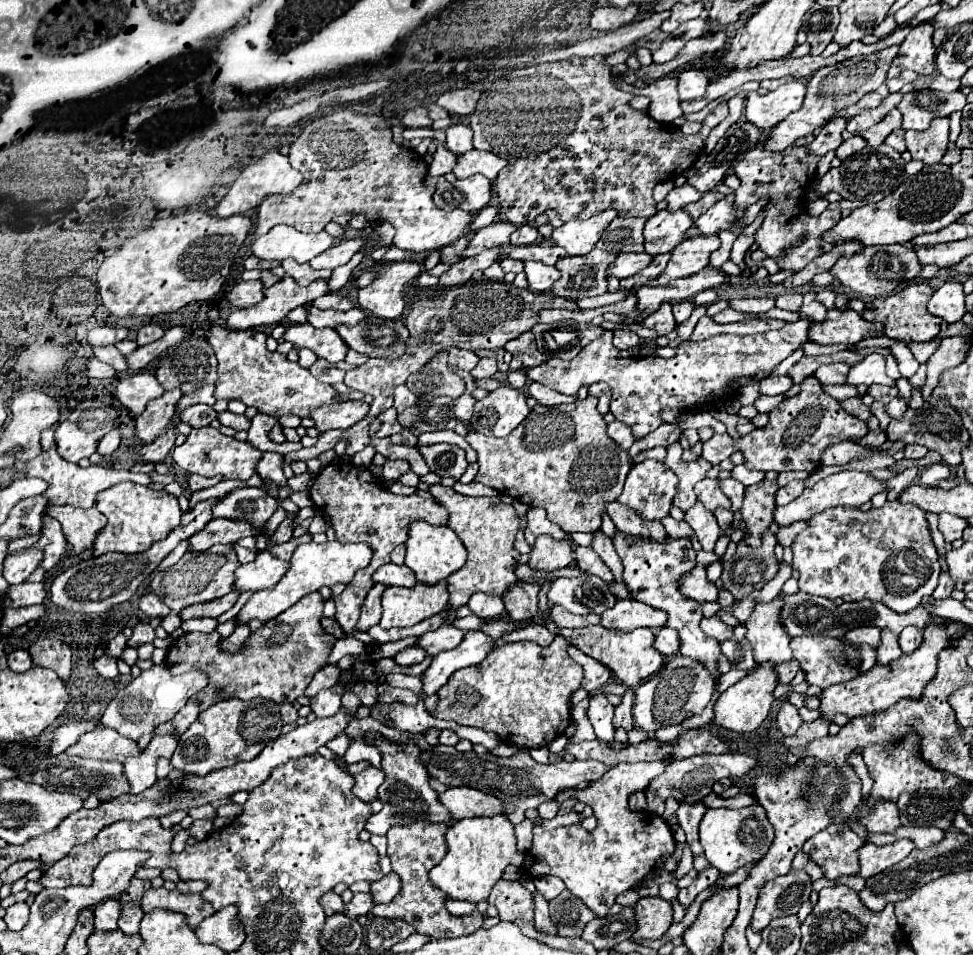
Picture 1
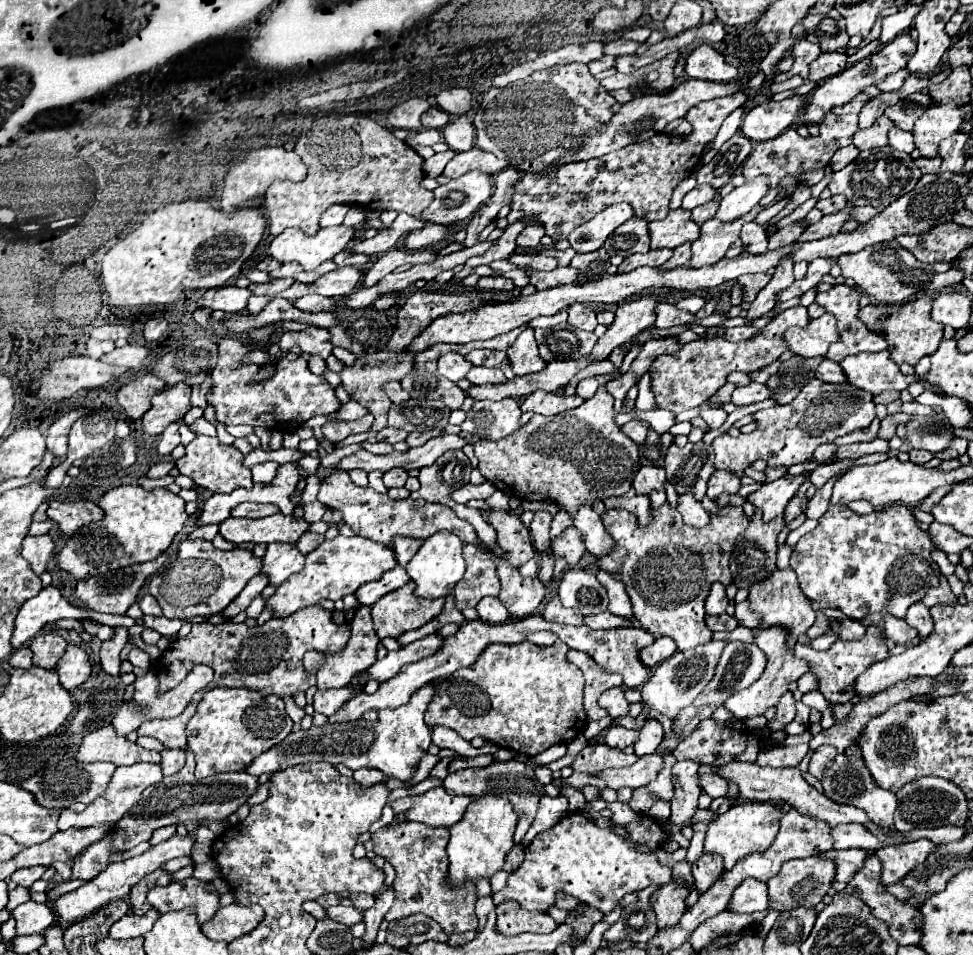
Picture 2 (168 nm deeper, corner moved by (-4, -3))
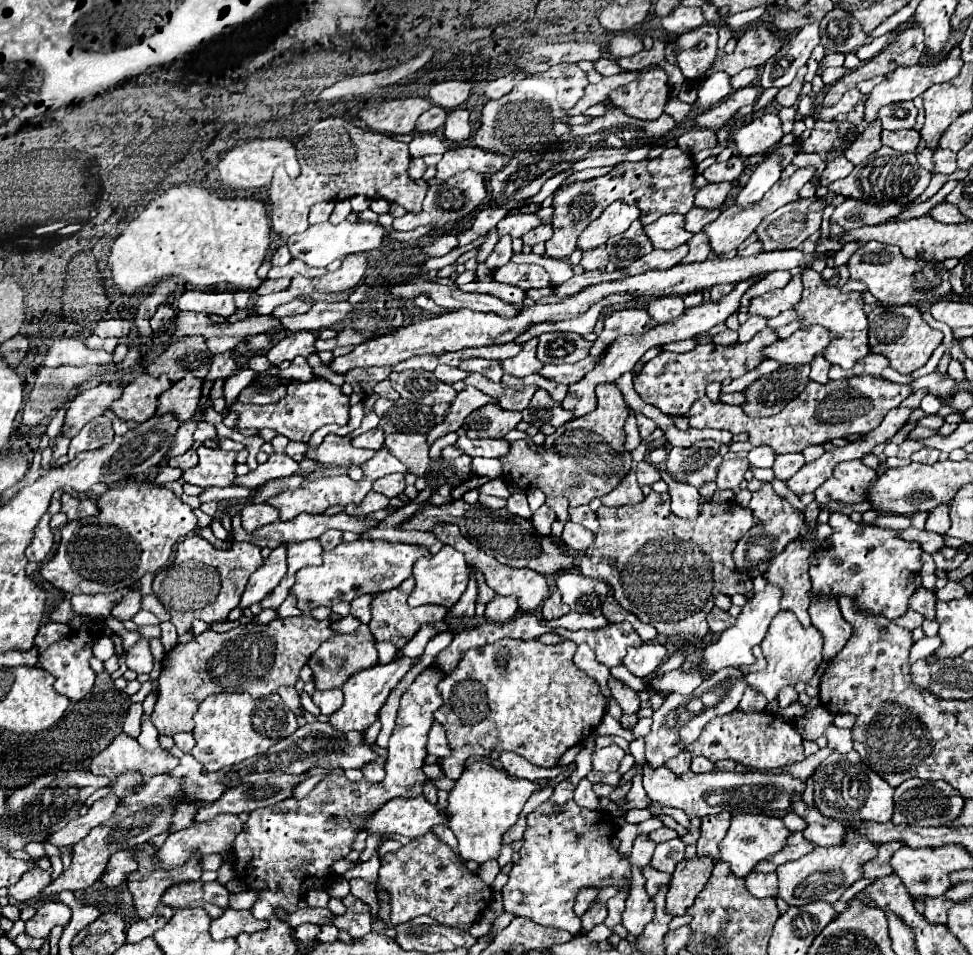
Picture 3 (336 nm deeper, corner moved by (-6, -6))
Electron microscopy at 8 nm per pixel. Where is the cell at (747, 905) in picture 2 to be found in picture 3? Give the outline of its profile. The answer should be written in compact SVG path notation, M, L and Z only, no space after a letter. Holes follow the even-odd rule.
M750 872L746 878L746 888L754 898L766 898L766 896L776 896L778 894L778 880L776 872L772 874L762 874L762 872Z

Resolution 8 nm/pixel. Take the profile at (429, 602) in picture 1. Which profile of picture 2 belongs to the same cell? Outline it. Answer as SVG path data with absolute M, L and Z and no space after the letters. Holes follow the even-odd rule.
M408 581L404 587L386 593L372 605L372 621L376 635L384 637L400 637L410 629L422 627L432 617L438 617L444 607L444 597L440 599L418 599L412 597L414 583Z

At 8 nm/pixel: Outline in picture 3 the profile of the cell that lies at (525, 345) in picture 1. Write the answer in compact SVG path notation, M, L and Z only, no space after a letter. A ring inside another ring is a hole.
M532 338L524 344L522 352L514 358L506 358L502 360L502 368L506 374L512 374L512 376L528 376L528 374L536 374L542 370L542 362L536 358L536 344L538 344L538 338Z

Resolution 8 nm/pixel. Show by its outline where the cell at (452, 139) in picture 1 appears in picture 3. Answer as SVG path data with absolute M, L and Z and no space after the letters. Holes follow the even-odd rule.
M458 108L448 112L448 120L444 126L444 136L450 142L464 142L468 140L472 134L472 126L468 120L468 110L466 108Z

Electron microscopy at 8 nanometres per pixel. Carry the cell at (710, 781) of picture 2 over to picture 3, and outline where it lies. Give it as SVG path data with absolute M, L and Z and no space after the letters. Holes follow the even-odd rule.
M700 756L692 759L691 770L694 773L706 773L714 769L714 763L706 757Z

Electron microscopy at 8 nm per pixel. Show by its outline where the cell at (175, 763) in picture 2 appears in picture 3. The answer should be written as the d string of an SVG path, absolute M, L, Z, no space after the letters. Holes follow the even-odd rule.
M178 734L178 736L174 736L174 742L176 742L176 746L182 750L182 752L186 752L186 754L190 754L190 750L194 748L194 736L192 734Z

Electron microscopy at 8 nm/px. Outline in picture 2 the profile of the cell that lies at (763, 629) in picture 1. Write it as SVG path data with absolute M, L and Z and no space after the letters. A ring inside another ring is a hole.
M790 567L788 569L776 569L776 573L772 573L772 577L768 577L768 581L760 581L760 583L752 585L748 601L752 603L754 611L762 613L762 617L764 617L762 629L772 627L772 625L782 625L790 631L790 641L788 641L790 649L794 647L796 637L806 633L816 621L816 613L814 613L808 597L804 597L804 593L800 591L796 573Z

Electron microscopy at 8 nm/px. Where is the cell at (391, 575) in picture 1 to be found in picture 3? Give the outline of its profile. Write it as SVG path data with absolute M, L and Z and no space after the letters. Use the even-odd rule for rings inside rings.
M362 594L362 596L358 596L356 600L350 602L352 616L356 616L362 624L368 624L368 620L370 620L370 602L372 602L374 596L376 594Z

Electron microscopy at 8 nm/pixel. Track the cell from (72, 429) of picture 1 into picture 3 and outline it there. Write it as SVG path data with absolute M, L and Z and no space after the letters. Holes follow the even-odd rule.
M100 416L98 420L90 420L70 442L68 458L74 460L84 450L96 450L112 442L112 424L106 416Z

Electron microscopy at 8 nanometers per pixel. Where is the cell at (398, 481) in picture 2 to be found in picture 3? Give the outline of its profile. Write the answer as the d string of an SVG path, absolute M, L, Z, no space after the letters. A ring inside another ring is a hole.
M388 474L374 482L374 490L388 498L396 498L400 492L404 492L404 488L406 488L404 474Z

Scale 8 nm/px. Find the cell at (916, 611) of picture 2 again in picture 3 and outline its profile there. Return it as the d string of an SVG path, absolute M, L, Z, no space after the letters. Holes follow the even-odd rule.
M918 588L918 592L914 592L914 596L910 598L910 608L914 612L920 612L926 620L934 620L934 604L936 596L926 588Z

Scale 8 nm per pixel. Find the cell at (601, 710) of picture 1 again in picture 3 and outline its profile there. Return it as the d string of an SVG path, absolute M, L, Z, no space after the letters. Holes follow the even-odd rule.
M610 678L608 680L608 688L612 692L612 698L622 706L622 710L626 714L636 714L638 712L638 706L640 706L640 700L636 696L634 690L626 688L622 682L618 682L616 678Z

